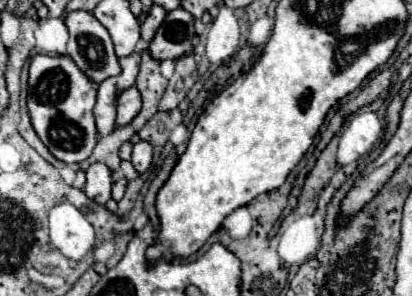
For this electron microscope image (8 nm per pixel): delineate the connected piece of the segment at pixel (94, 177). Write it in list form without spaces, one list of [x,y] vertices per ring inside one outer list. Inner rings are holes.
[[[99,162],[97,164],[91,164],[89,170],[85,172],[87,174],[87,182],[85,182],[85,188],[83,192],[97,204],[105,204],[109,198],[111,198],[111,170],[107,166],[101,166]]]

